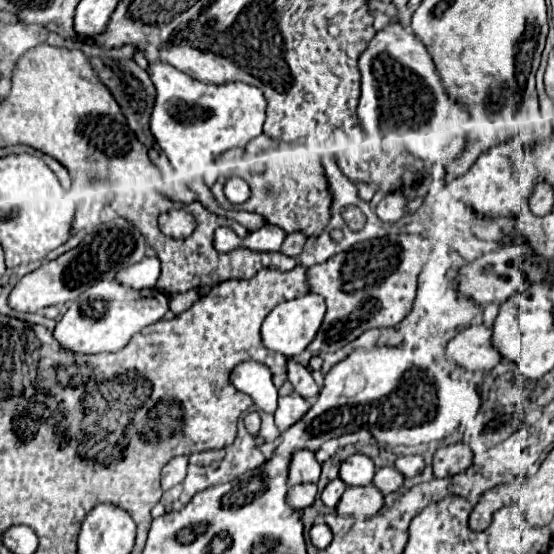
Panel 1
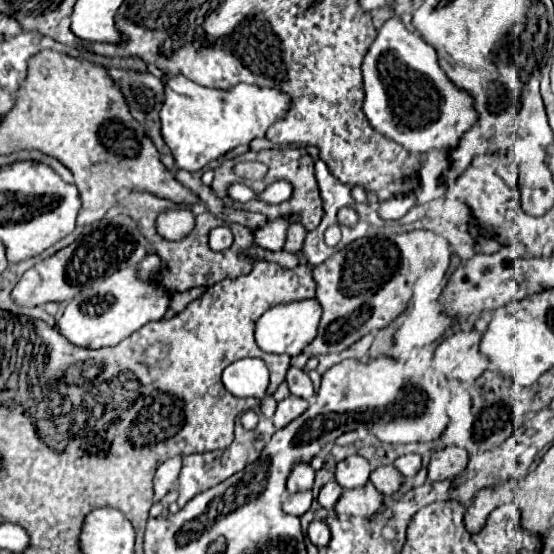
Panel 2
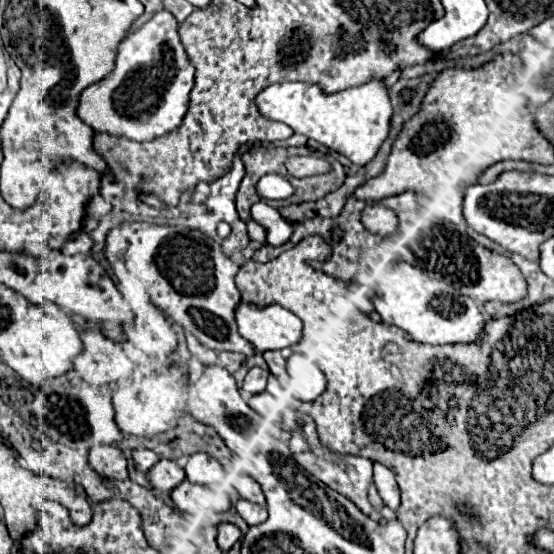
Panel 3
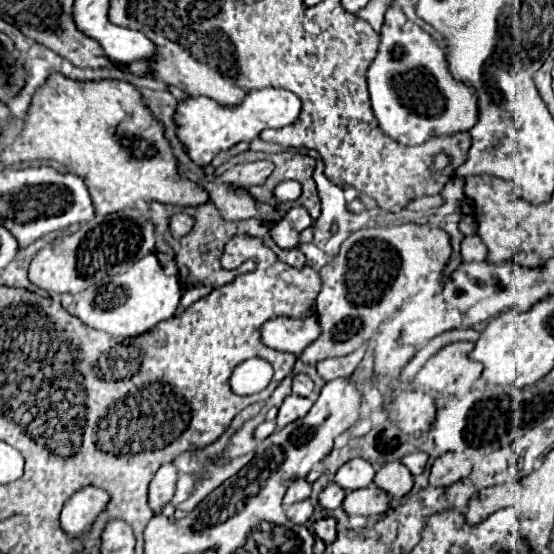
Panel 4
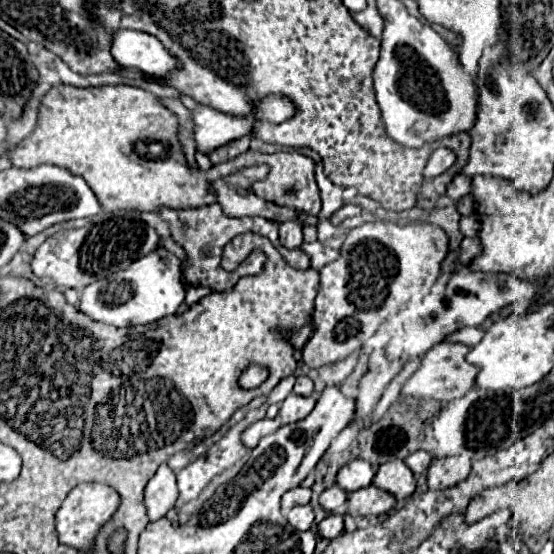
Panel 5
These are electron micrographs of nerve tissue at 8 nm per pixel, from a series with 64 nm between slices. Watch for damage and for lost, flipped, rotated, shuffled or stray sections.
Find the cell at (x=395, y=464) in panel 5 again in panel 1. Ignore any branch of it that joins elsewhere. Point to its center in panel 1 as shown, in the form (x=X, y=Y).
(x=388, y=480)

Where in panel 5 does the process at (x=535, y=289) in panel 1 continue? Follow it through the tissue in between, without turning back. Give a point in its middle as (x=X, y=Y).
(x=519, y=351)

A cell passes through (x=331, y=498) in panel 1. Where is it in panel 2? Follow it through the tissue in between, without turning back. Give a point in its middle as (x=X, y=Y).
(x=329, y=495)

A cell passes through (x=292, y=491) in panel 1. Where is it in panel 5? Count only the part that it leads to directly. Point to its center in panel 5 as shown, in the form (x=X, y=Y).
(x=301, y=518)

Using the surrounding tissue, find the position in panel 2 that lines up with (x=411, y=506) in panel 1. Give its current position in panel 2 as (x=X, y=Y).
(x=406, y=507)

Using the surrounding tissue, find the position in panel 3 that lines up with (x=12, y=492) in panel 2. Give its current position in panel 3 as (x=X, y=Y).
(x=538, y=496)

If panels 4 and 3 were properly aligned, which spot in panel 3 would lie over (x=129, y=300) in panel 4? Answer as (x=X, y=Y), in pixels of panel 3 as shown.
(x=421, y=304)

